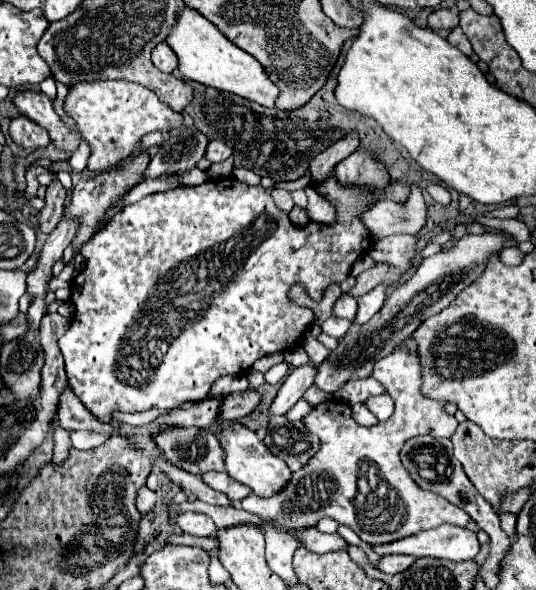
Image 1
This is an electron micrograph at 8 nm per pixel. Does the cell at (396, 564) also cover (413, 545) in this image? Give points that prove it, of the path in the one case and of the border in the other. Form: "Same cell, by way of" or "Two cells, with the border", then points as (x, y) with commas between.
Two cells, with the border (383, 557), (386, 555), (404, 554), (414, 556), (416, 559)

